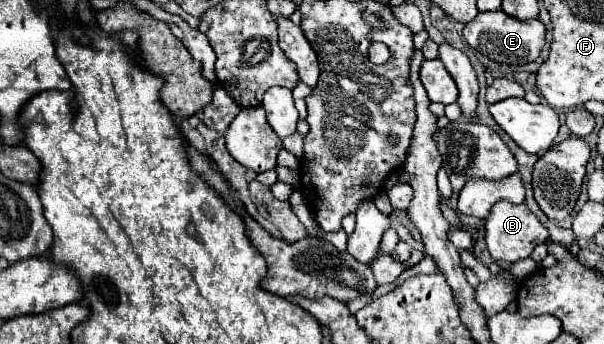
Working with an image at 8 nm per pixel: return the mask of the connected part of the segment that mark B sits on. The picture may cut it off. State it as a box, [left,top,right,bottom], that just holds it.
[486,201,550,263]

